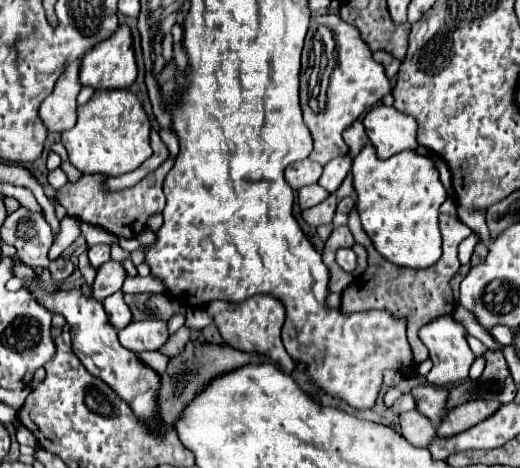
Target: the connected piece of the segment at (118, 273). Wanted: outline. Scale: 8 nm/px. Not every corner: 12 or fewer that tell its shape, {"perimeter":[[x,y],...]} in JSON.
{"perimeter":[[115,260],[97,270],[93,288],[95,300],[121,290],[127,272]]}

